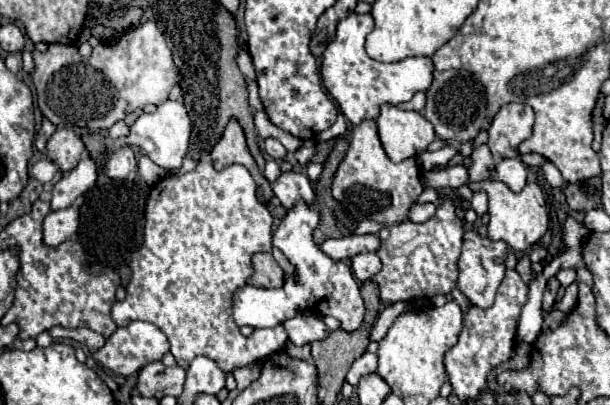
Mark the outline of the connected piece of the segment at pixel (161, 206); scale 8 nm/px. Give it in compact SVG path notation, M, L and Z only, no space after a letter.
M204 154L196 170L166 176L154 184L146 204L144 240L132 252L130 260L132 278L126 286L128 294L124 302L116 302L112 306L112 320L116 326L126 326L130 320L156 324L170 340L170 352L176 358L176 364L184 370L188 370L192 358L196 356L216 360L224 372L264 360L284 348L288 340L284 326L279 324L275 328L257 329L250 336L242 336L238 324L232 320L232 294L244 286L252 274L250 258L256 252L272 252L272 214L266 204L256 198L256 182L240 164L214 170L210 155Z

